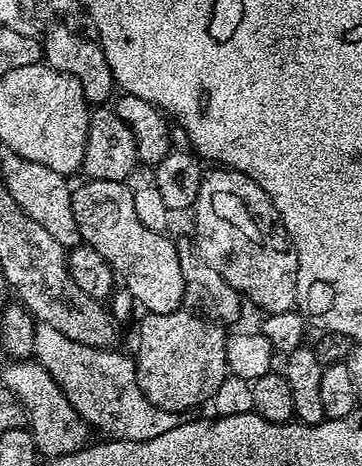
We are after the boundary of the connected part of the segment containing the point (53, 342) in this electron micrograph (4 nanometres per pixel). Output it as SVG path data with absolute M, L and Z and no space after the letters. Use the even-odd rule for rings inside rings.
M35 324L33 360L48 371L91 430L99 429L107 438L120 441L147 441L164 435L164 431L172 431L180 423L179 414L160 411L156 403L148 403L144 391L140 391L140 383L136 383L133 356L110 352L114 351L76 343L76 339L60 335L56 327Z

